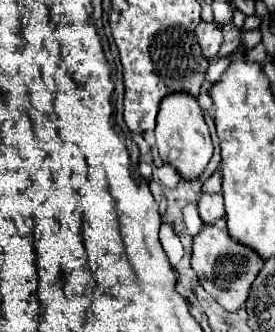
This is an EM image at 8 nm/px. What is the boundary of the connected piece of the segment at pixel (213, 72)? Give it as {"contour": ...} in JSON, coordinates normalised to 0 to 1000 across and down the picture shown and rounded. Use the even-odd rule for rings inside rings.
{"contour":[[[829,172],[796,175],[782,187],[764,187],[760,205],[753,208],[753,223],[745,223],[749,241],[764,247],[796,244],[807,220],[833,199],[833,187],[836,184]]]}

